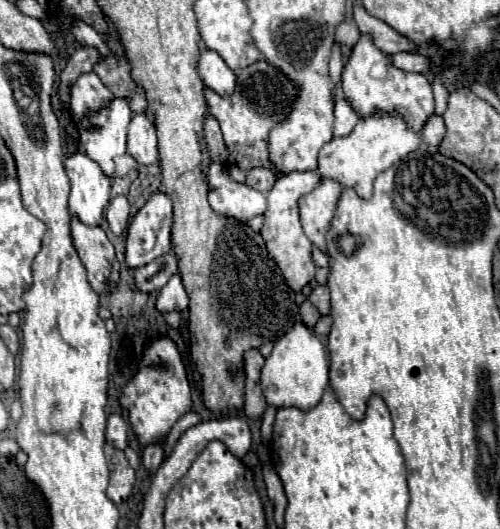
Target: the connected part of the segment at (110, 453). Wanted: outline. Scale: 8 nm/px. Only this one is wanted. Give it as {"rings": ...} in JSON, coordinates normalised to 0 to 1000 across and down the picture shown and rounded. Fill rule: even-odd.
{"rings":[[[214,839],[214,843],[210,843],[210,862],[214,862],[214,873],[218,873],[218,892],[222,892],[214,938],[218,938],[230,953],[242,953],[242,949],[250,949],[250,945],[262,938],[262,930],[266,930],[266,919],[270,919],[270,888],[258,881],[246,851],[222,847],[222,843]]]}

